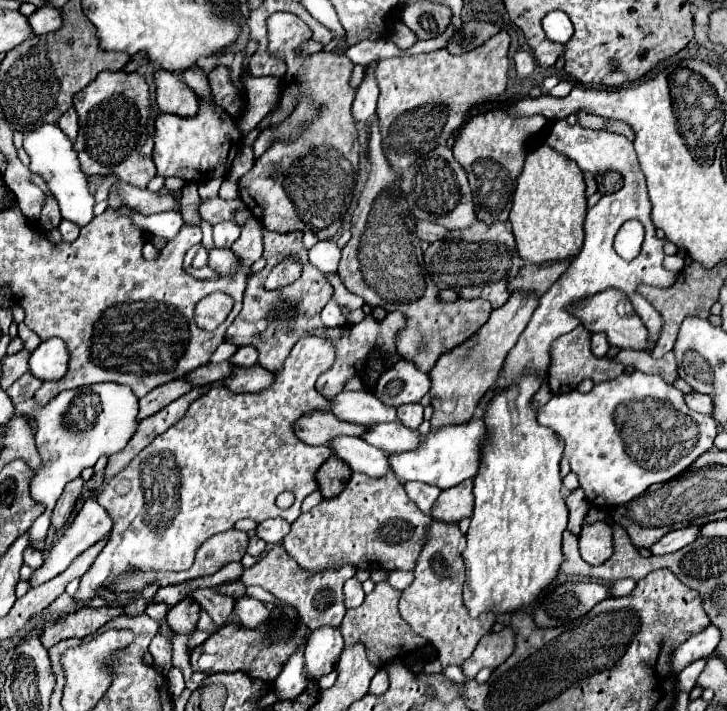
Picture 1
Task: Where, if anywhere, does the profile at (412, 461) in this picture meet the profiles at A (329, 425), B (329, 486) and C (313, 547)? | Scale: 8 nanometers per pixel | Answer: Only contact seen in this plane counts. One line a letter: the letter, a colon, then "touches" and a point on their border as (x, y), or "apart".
A: apart
B: apart
C: touches (396, 476)

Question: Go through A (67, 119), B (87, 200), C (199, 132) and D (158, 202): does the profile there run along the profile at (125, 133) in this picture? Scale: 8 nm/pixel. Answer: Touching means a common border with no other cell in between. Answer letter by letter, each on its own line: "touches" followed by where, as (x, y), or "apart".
A: touches (77, 123)
B: touches (78, 160)
C: touches (154, 165)
D: touches (131, 183)

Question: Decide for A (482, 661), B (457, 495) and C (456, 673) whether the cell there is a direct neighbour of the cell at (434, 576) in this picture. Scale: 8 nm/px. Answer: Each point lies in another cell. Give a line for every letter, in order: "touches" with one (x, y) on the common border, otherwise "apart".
A: touches (475, 648)
B: touches (445, 521)
C: touches (452, 665)

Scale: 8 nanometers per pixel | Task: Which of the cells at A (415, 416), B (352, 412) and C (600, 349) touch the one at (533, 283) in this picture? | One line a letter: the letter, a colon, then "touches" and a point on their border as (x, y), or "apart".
A: apart
B: apart
C: apart

